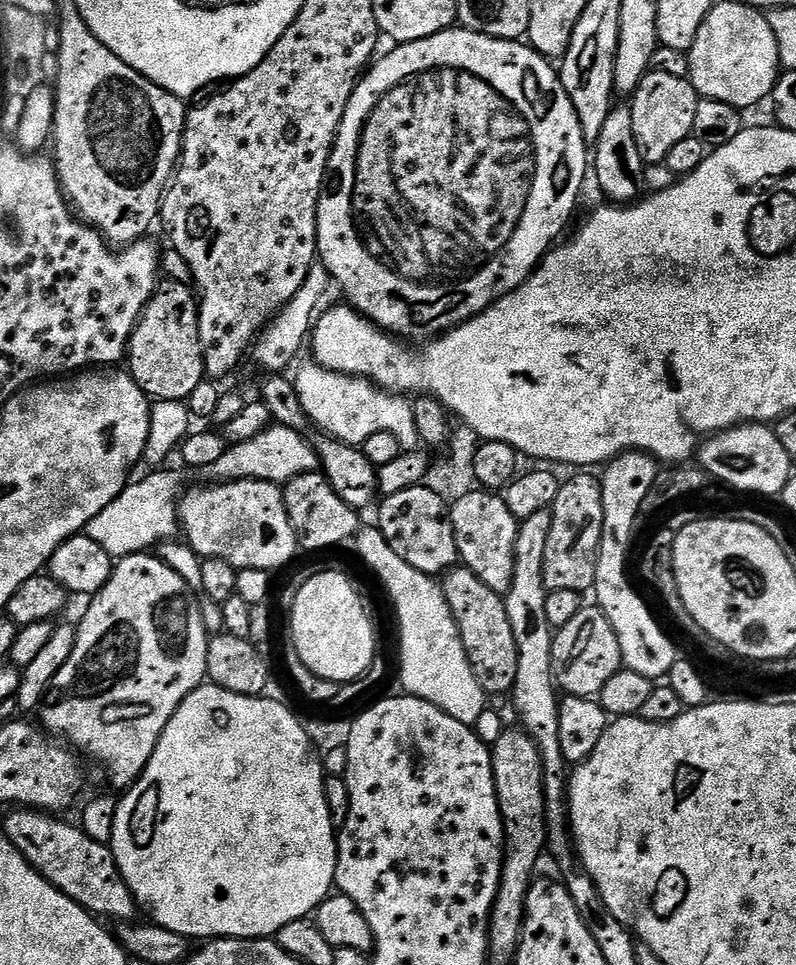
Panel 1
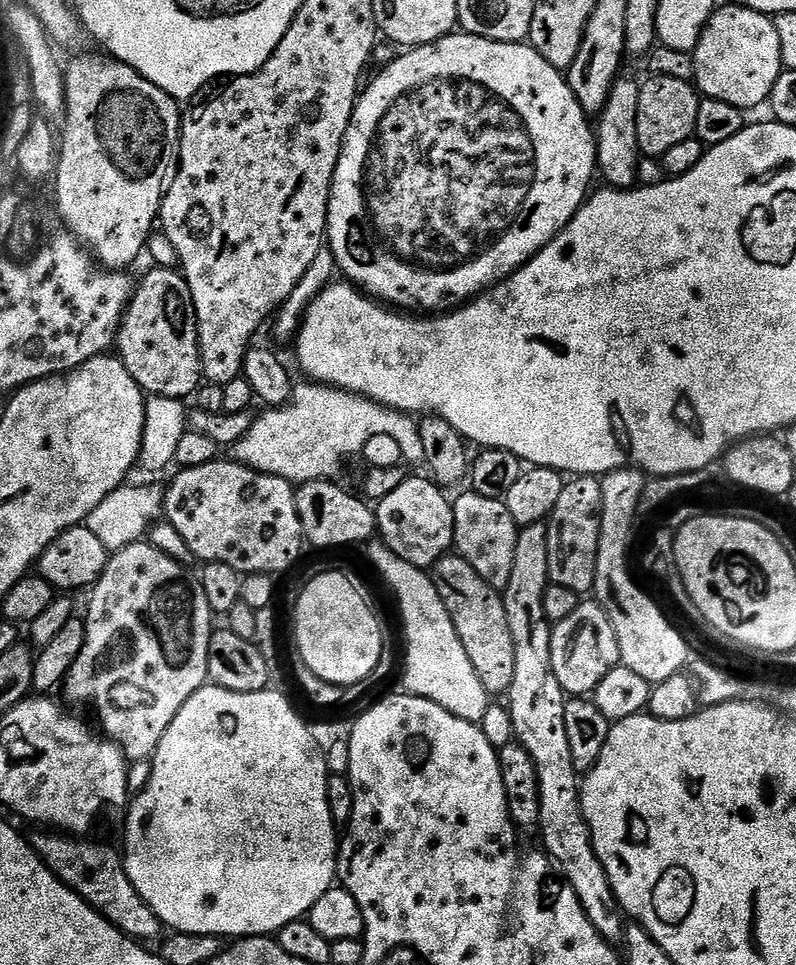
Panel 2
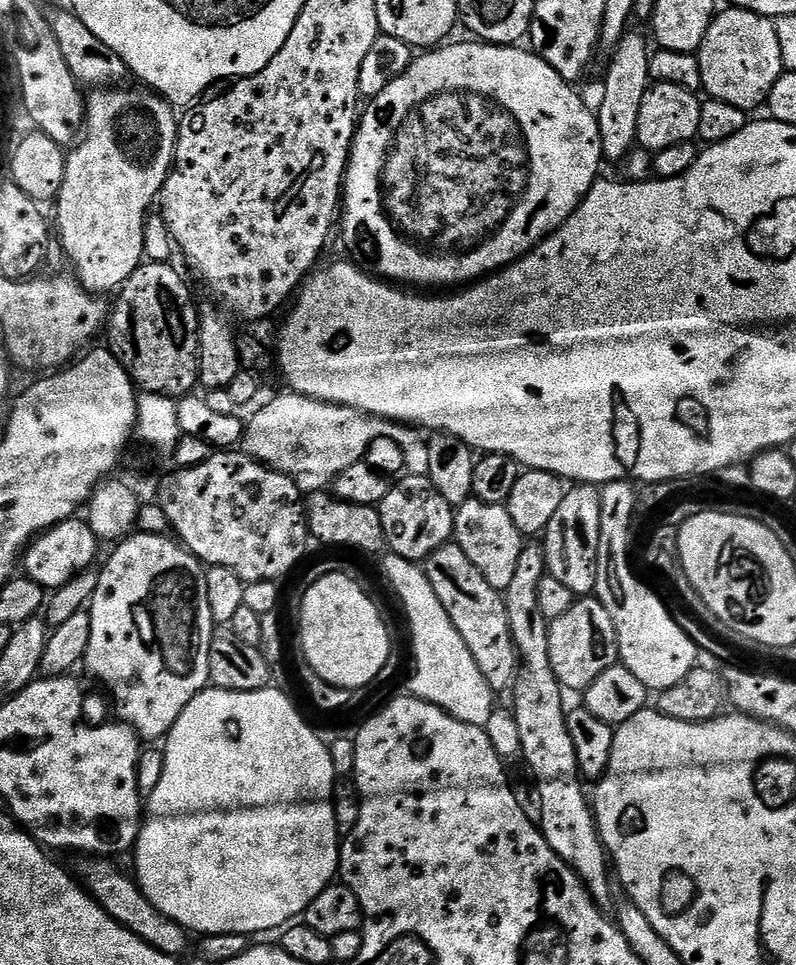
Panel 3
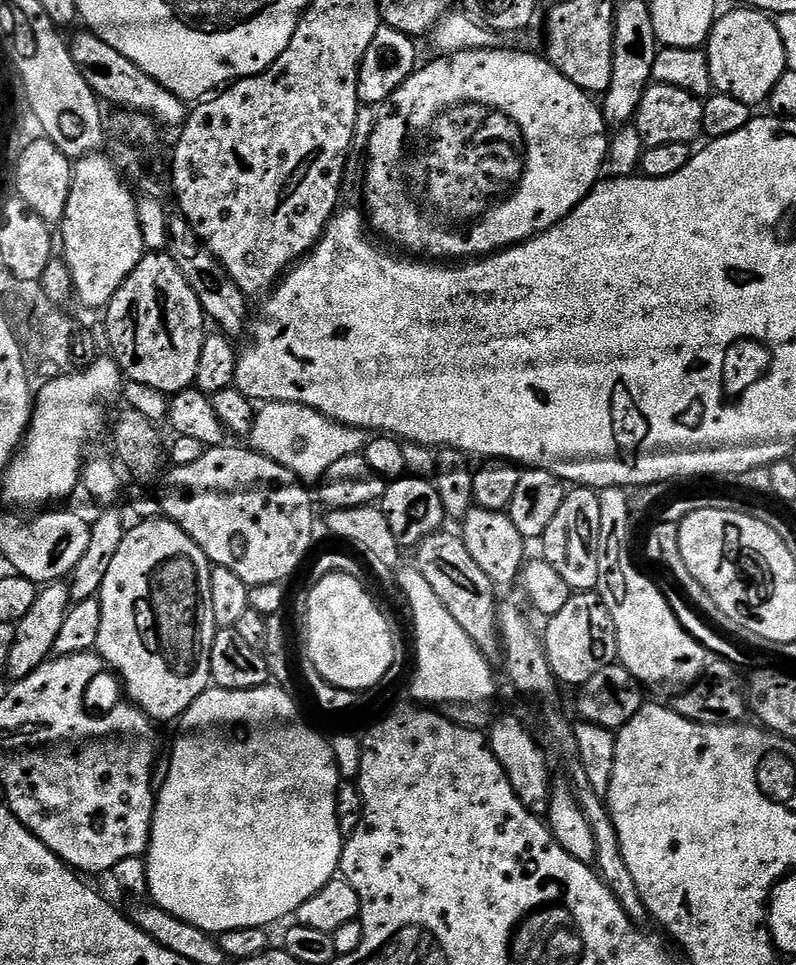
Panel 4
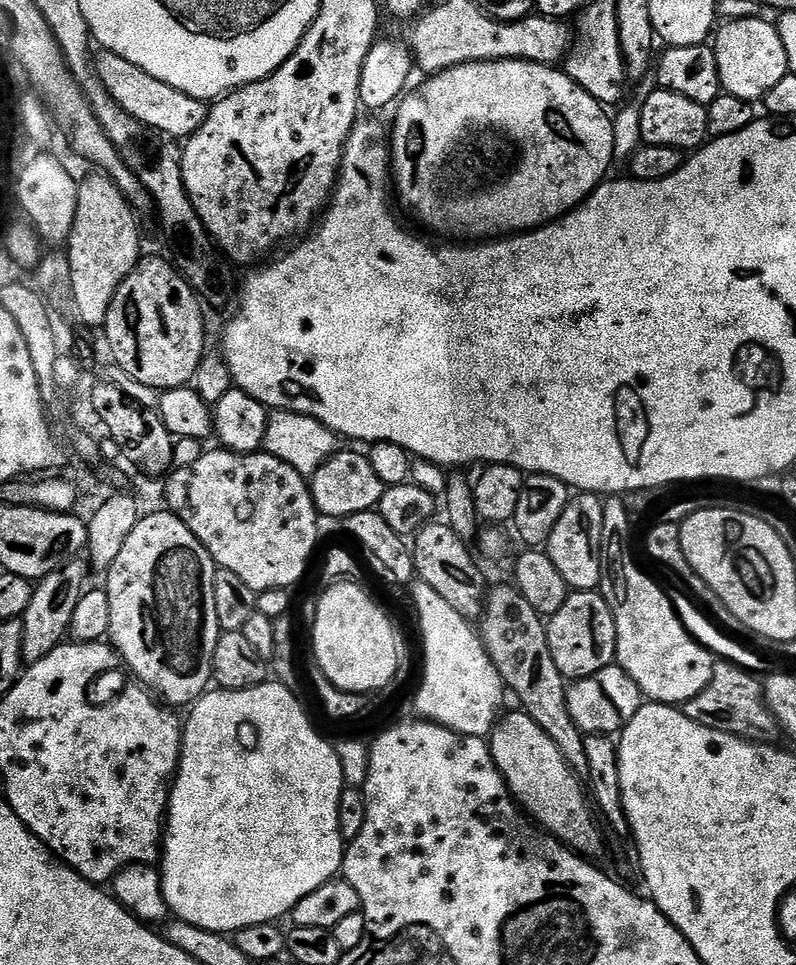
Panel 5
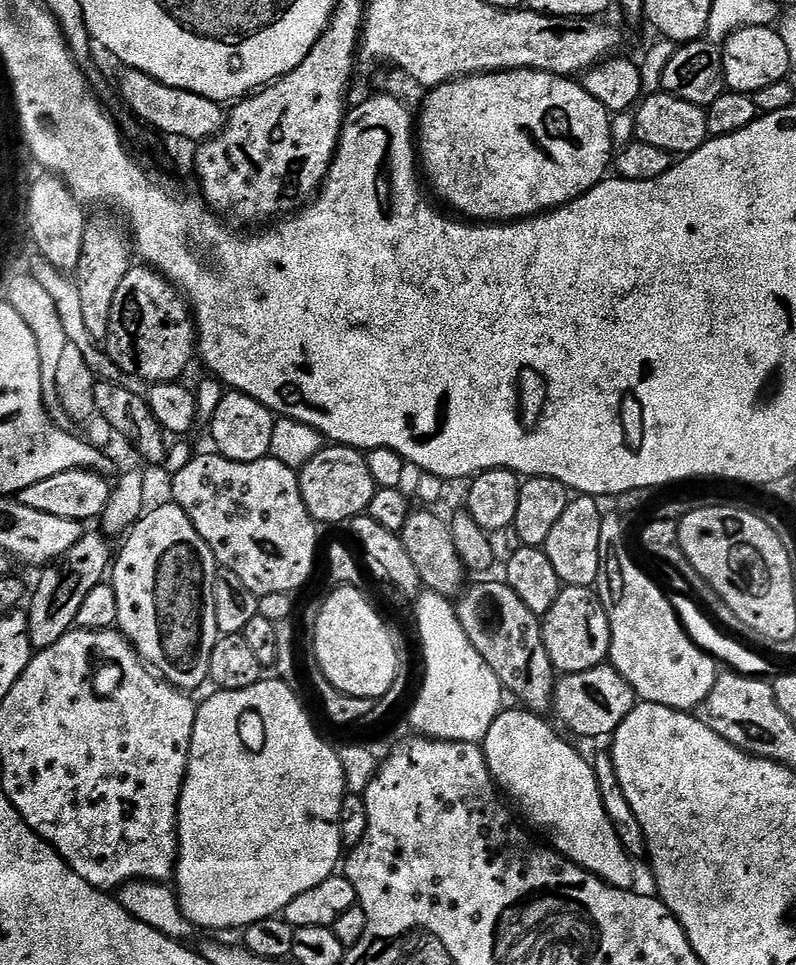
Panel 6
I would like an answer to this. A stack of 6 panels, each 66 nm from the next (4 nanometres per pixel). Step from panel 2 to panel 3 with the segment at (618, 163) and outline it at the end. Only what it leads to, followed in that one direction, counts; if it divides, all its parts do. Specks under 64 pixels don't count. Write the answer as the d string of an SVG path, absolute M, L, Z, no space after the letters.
M625 32L622 42L618 42L615 52L611 53L608 73L604 76L604 93L600 96L600 108L595 109L598 130L602 138L604 160L623 161L636 144L638 134L638 110L642 110L642 98L646 98L653 83L650 78L649 37L640 32Z

